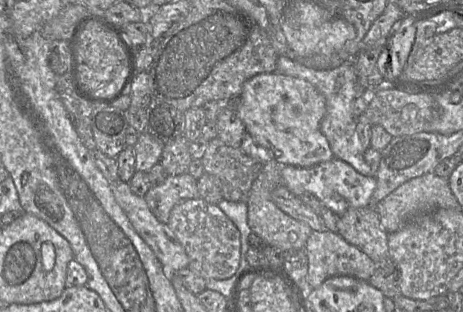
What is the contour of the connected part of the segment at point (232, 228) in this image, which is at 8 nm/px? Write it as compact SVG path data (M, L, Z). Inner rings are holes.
M201 198L178 203L172 208L167 225L185 249L189 258L188 268L194 273L207 281L229 279L237 272L241 258L240 232L218 205L210 204Z

